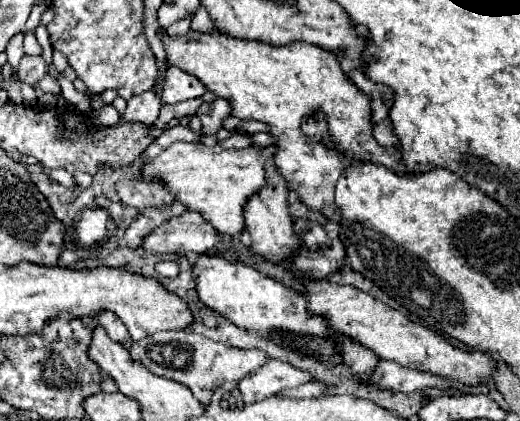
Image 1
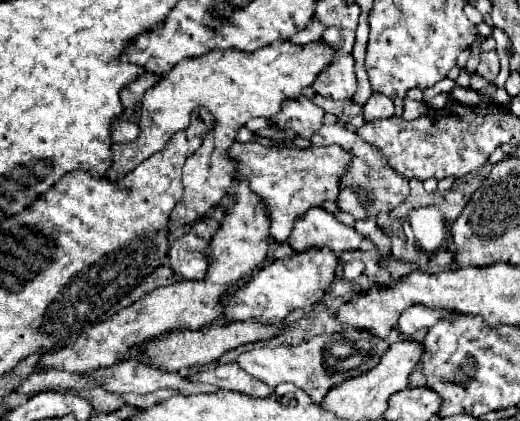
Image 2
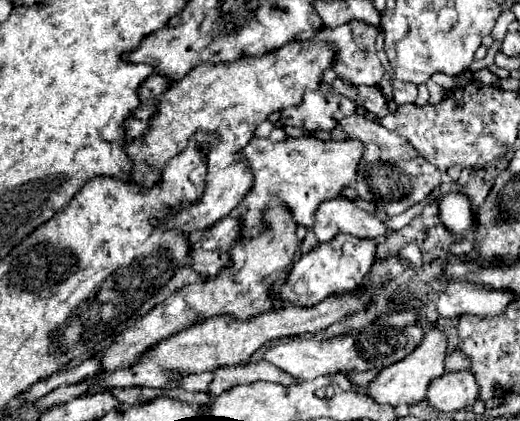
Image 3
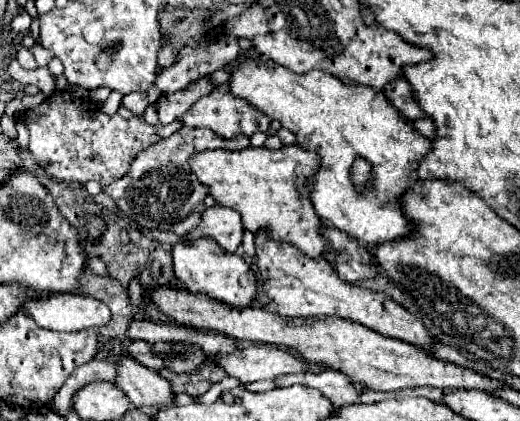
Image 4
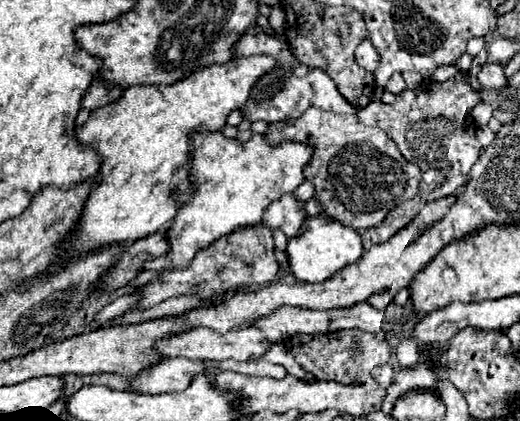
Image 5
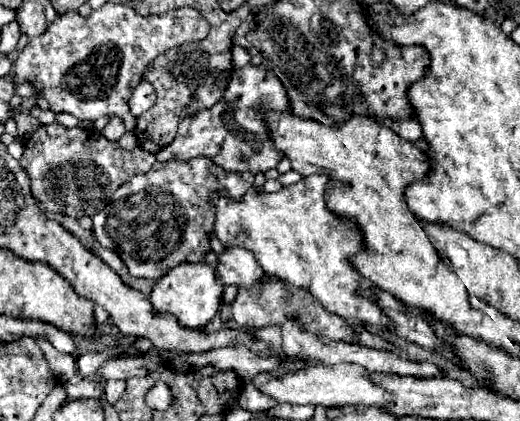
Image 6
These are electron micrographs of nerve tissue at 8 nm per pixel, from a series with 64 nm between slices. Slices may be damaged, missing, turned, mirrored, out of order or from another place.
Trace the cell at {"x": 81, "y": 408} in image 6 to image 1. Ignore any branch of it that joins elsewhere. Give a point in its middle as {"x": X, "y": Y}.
{"x": 108, "y": 410}

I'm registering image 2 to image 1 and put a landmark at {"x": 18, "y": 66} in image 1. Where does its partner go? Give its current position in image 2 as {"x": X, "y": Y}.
{"x": 501, "y": 66}

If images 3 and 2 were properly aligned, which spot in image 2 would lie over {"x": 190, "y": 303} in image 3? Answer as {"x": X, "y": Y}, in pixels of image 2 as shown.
{"x": 157, "y": 305}

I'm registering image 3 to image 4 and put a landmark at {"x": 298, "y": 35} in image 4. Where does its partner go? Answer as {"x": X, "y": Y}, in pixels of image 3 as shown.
{"x": 242, "y": 30}

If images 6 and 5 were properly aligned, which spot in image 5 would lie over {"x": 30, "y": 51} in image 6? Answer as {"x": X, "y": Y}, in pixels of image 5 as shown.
{"x": 480, "y": 4}

